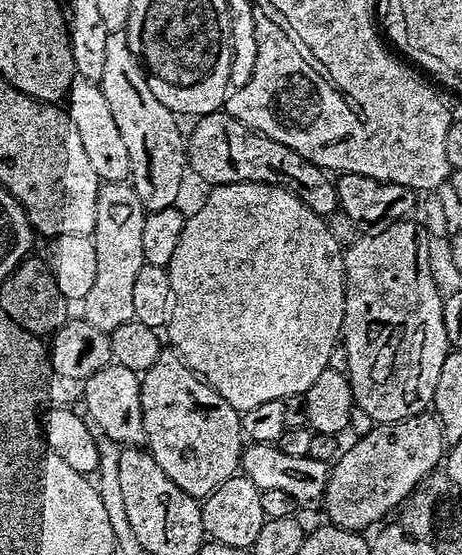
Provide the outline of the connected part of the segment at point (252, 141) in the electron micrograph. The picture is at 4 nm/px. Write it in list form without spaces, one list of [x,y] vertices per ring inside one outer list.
[[[220,109],[200,115],[194,120],[195,128],[189,131],[185,139],[185,150],[190,170],[195,175],[215,187],[224,187],[234,183],[260,183],[273,185],[293,193],[313,213],[328,217],[339,210],[339,198],[335,188],[335,179],[313,161],[301,157],[289,145],[281,145],[281,141],[273,141],[273,137],[265,137],[249,125],[237,121],[226,109]]]

